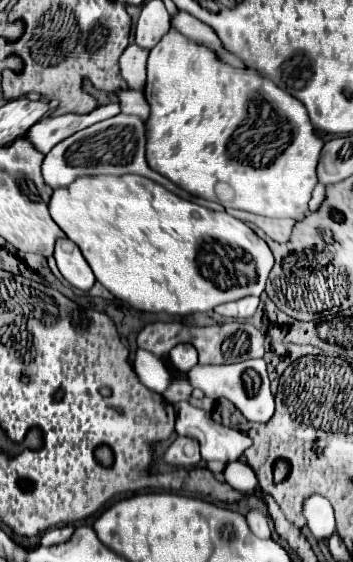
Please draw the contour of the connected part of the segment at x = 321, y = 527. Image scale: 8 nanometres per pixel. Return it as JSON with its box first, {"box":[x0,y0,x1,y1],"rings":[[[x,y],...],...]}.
{"box":[303,495,335,541],"rings":[[[311,495],[305,499],[303,513],[307,517],[307,525],[317,541],[327,541],[335,533],[335,517],[331,503],[321,495]]]}

